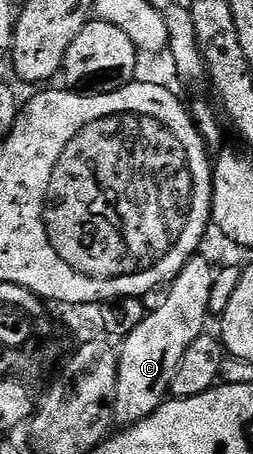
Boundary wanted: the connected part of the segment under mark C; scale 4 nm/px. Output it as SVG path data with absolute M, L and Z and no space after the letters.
M195 256L187 262L186 267L169 283L166 299L147 313L144 324L140 324L132 336L121 339L114 409L119 427L135 426L161 408L170 394L172 380L176 380L176 368L180 368L184 352L192 348L192 340L207 333L206 321L212 317L210 301L216 270L210 267L208 259L202 257Z

